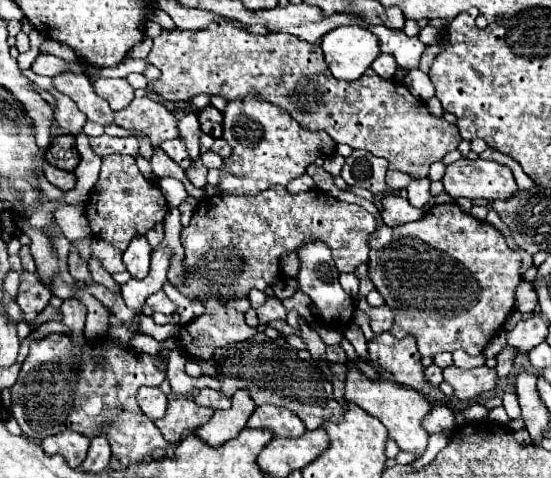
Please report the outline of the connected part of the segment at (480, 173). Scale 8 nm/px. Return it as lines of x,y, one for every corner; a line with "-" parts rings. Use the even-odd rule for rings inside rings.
459,159
447,165
443,185
447,195
453,199
483,197
487,201
495,201
513,197
519,191
513,173
507,165
483,159

